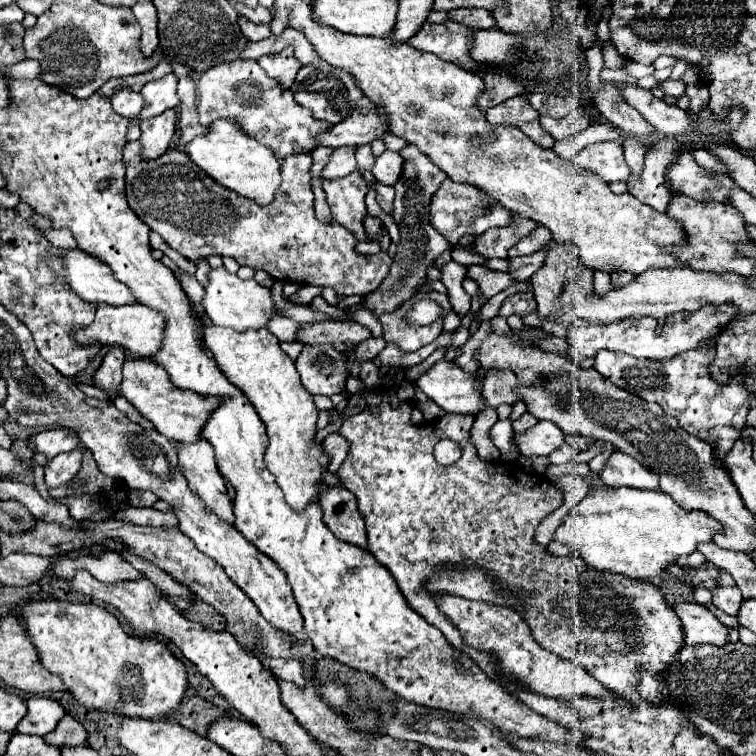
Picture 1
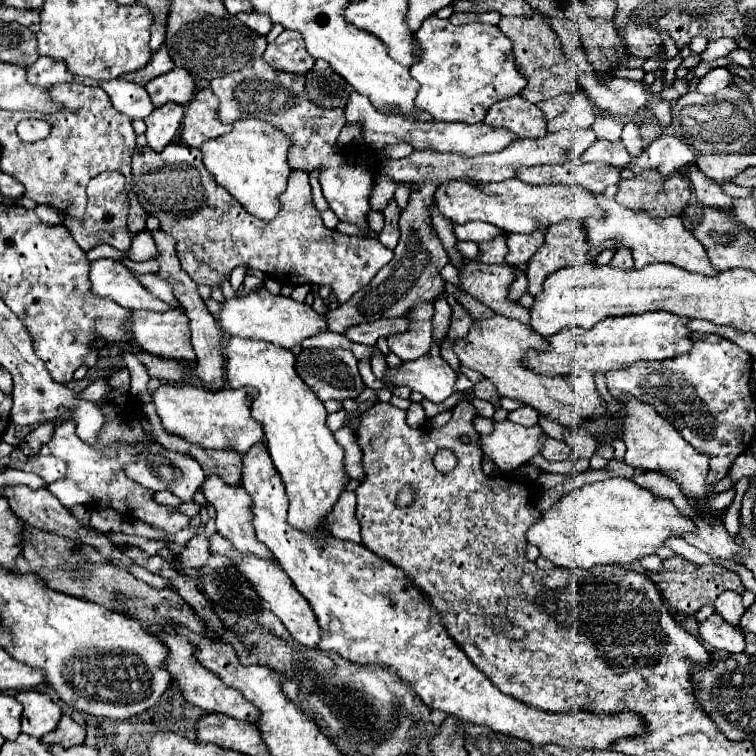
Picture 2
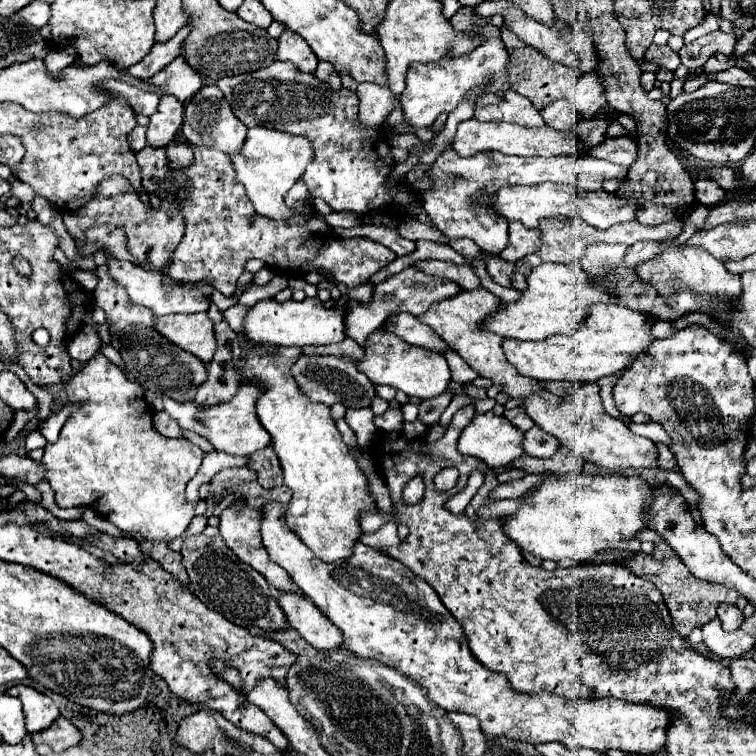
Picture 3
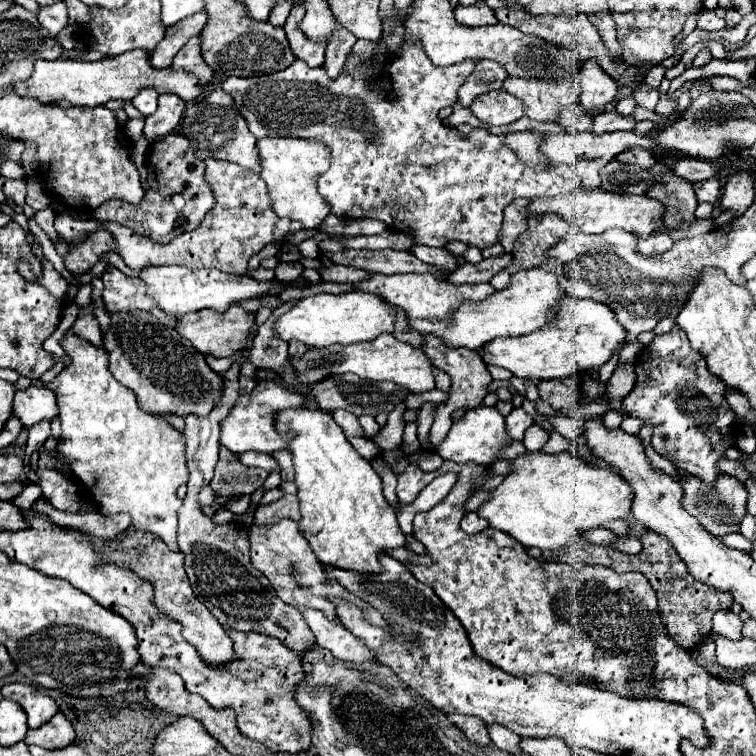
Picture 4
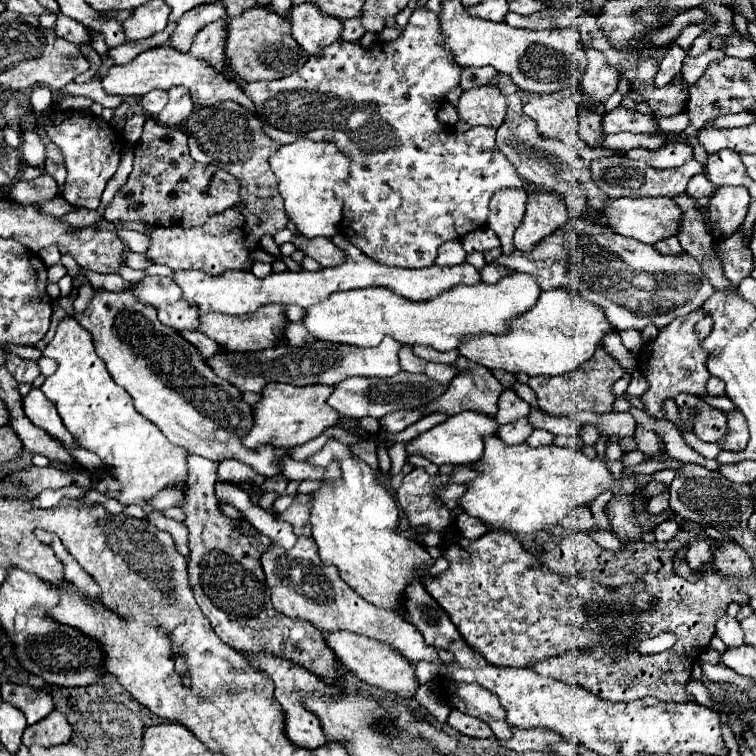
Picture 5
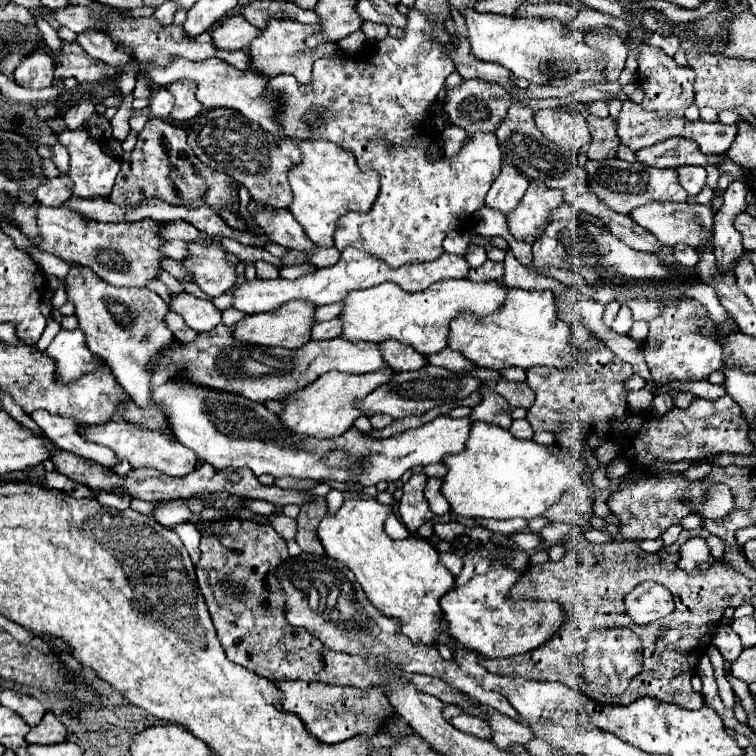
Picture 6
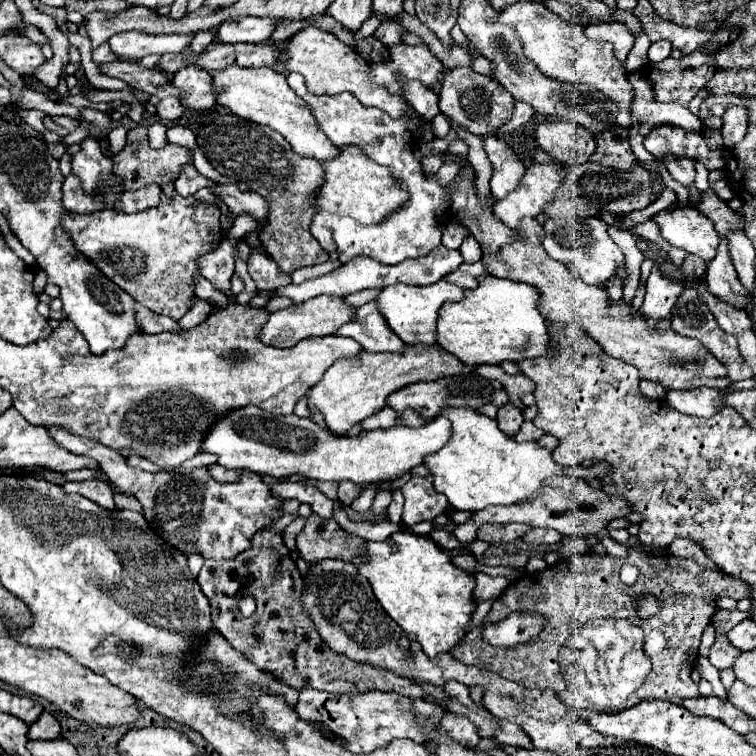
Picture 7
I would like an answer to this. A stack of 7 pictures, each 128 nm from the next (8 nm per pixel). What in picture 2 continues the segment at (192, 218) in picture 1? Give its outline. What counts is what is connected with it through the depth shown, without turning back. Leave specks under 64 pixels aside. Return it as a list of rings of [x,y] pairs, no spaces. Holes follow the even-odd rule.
[[[168,144],[162,152],[152,152],[152,148],[136,148],[132,152],[132,192],[138,196],[144,210],[150,216],[160,220],[160,230],[176,240],[176,254],[180,258],[182,268],[190,274],[196,284],[218,286],[222,278],[230,276],[230,270],[236,266],[256,268],[264,272],[268,278],[286,284],[318,284],[330,286],[332,296],[344,304],[356,292],[366,288],[370,280],[392,260],[392,252],[384,248],[376,238],[348,236],[338,230],[324,228],[320,220],[320,212],[312,202],[312,192],[308,184],[308,174],[304,170],[292,170],[288,176],[288,188],[280,196],[280,212],[274,220],[266,222],[250,214],[236,198],[232,198],[224,188],[212,180],[212,174],[204,168],[200,160],[198,148],[188,148],[180,144]]]

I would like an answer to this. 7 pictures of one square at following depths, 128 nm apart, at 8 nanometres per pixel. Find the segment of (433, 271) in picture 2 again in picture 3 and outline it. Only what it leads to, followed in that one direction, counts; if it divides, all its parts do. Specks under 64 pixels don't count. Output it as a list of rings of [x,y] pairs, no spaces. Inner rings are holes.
[[[408,266],[402,272],[392,274],[384,282],[376,284],[370,302],[358,302],[358,300],[348,300],[346,302],[346,318],[344,318],[346,334],[352,340],[356,340],[360,346],[364,346],[364,340],[376,328],[380,328],[380,324],[384,324],[384,320],[388,320],[392,314],[410,312],[414,316],[422,316],[432,304],[442,302],[442,300],[450,300],[450,296],[454,296],[454,292],[458,292],[458,290],[460,288],[448,279],[442,279],[440,276],[428,276],[420,268]]]

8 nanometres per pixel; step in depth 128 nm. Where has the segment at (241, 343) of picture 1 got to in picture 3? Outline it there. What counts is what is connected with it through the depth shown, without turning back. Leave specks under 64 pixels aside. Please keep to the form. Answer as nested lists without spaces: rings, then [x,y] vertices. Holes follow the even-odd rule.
[[[252,346],[242,358],[240,372],[246,382],[262,388],[256,414],[272,436],[272,448],[284,472],[284,484],[292,490],[292,498],[286,506],[286,524],[320,560],[336,562],[352,554],[352,544],[356,544],[362,532],[358,512],[372,510],[376,504],[368,494],[366,476],[360,472],[334,426],[330,408],[308,400],[308,396],[296,388],[290,368],[300,354],[302,350],[296,346],[274,348],[272,352]]]

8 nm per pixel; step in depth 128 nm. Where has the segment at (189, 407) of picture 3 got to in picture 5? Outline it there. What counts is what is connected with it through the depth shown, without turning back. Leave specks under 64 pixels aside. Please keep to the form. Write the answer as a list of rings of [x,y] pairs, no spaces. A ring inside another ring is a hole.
[[[266,384],[262,388],[262,398],[258,404],[252,406],[252,426],[250,430],[240,438],[246,448],[260,448],[264,444],[270,444],[274,448],[292,448],[298,444],[306,444],[308,440],[316,438],[322,430],[334,426],[340,418],[338,412],[334,412],[326,400],[332,394],[334,386],[314,384],[314,386],[288,386],[288,384]]]

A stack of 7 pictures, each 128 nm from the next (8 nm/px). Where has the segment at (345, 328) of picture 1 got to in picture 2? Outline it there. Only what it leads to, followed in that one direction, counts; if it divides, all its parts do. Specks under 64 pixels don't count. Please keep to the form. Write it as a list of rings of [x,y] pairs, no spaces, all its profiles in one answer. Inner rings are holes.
[[[404,318],[374,320],[374,322],[366,322],[366,324],[356,324],[356,326],[346,328],[344,336],[352,342],[374,346],[380,336],[388,336],[388,332],[396,332],[396,328],[404,328]]]

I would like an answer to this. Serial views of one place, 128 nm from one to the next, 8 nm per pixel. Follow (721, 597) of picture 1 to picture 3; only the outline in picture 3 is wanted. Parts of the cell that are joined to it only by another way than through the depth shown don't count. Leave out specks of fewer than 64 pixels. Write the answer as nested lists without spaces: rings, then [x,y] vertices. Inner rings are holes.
[[[720,604],[718,608],[718,618],[722,620],[722,626],[732,632],[732,630],[738,630],[740,624],[744,622],[744,614],[742,610],[736,606],[736,604]]]

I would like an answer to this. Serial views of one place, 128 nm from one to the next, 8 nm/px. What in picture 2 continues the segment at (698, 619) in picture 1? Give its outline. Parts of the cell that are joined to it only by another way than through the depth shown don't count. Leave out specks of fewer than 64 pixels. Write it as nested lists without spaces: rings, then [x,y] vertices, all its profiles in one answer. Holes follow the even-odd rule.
[[[712,614],[704,622],[698,622],[700,640],[712,650],[726,650],[726,652],[742,652],[744,650],[744,636],[734,630],[734,626],[724,624],[720,614]]]

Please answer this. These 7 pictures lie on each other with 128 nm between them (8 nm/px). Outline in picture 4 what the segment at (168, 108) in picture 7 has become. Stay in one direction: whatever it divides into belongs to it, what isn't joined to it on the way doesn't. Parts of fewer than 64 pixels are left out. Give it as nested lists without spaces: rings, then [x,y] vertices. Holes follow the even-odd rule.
[[[144,88],[144,90],[132,100],[132,104],[134,104],[144,116],[150,116],[150,114],[156,110],[156,100],[158,100],[158,94],[152,92],[152,88]]]

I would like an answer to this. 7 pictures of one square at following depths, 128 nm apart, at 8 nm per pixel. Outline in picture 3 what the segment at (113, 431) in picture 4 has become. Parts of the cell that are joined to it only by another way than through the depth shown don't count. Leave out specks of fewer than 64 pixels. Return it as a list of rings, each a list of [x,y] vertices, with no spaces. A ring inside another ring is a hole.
[[[96,354],[88,360],[78,374],[66,384],[68,396],[74,402],[82,402],[82,408],[74,412],[60,430],[60,438],[54,444],[46,444],[42,462],[46,460],[48,476],[56,504],[60,508],[74,508],[74,506],[96,506],[98,513],[116,524],[124,532],[138,532],[150,540],[164,540],[170,542],[178,538],[195,516],[195,506],[209,495],[207,484],[200,487],[198,498],[188,502],[184,498],[186,482],[198,472],[204,452],[194,446],[190,440],[172,440],[162,436],[154,424],[150,408],[144,400],[144,390],[140,384],[130,382],[126,374],[112,364],[104,354]]]

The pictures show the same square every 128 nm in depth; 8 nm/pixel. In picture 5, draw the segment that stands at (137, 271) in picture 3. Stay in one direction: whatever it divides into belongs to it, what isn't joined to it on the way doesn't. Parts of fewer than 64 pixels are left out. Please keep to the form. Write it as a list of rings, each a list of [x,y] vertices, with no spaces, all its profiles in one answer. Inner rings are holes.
[[[344,234],[332,236],[332,242],[340,247],[348,256],[346,264],[336,268],[324,268],[320,272],[280,272],[270,274],[268,278],[256,278],[252,272],[244,270],[228,270],[220,276],[208,276],[200,270],[176,270],[174,282],[182,290],[182,298],[198,308],[200,314],[206,312],[220,312],[220,314],[248,314],[254,312],[258,306],[278,302],[278,304],[300,304],[306,308],[308,304],[316,304],[318,300],[328,298],[334,292],[342,290],[356,290],[356,288],[370,288],[370,286],[384,286],[390,288],[394,294],[412,300],[412,302],[428,302],[440,296],[442,292],[460,286],[460,284],[478,284],[480,272],[470,266],[468,262],[460,266],[428,266],[420,270],[406,270],[406,268],[394,268],[380,262],[374,262],[366,254],[362,254]]]

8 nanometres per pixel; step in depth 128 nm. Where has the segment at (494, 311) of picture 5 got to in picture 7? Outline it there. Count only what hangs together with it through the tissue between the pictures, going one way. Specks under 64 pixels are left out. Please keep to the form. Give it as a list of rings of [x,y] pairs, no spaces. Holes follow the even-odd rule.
[[[438,280],[436,284],[416,288],[416,286],[406,286],[406,284],[392,284],[380,290],[376,296],[376,304],[380,314],[384,316],[386,324],[392,328],[396,336],[400,336],[402,342],[406,344],[436,344],[436,320],[438,312],[444,302],[458,302],[466,294],[466,288],[452,284],[448,280]]]

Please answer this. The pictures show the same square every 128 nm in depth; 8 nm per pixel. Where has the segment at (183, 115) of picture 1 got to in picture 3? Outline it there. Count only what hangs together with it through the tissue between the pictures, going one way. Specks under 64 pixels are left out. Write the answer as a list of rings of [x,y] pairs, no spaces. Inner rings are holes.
[[[216,86],[200,88],[200,92],[196,92],[196,96],[192,96],[192,100],[188,100],[184,106],[182,134],[190,144],[204,144],[222,152],[236,152],[236,148],[240,148],[240,144],[244,142],[246,130],[248,128],[240,120],[236,120],[230,110],[230,104],[224,100],[220,88]]]

